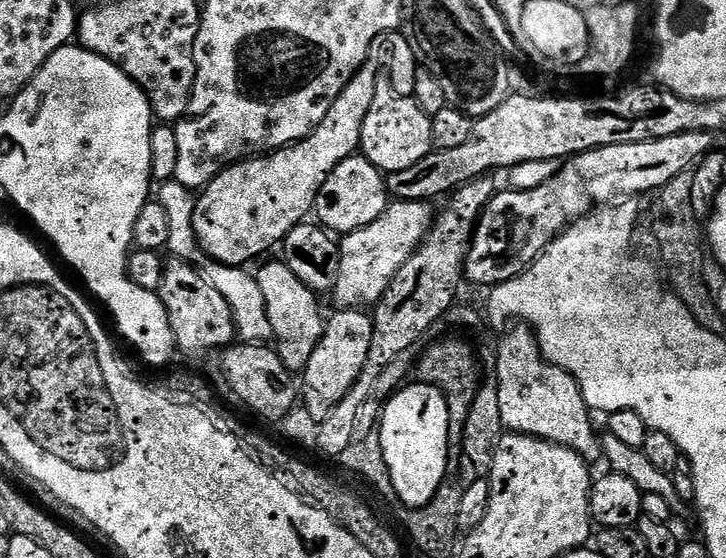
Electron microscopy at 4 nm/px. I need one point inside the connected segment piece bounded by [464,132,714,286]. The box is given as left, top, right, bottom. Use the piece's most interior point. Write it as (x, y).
(516, 226)

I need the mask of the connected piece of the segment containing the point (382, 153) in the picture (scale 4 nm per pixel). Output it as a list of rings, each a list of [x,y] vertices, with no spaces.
[[[377,83],[374,102],[370,106],[370,114],[366,114],[360,135],[359,151],[362,155],[387,174],[414,166],[414,162],[418,162],[418,158],[426,158],[433,147],[432,117],[420,109],[413,97],[399,96],[391,83]]]

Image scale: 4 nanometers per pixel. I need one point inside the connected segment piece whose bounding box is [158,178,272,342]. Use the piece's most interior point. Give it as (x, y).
(239, 287)

